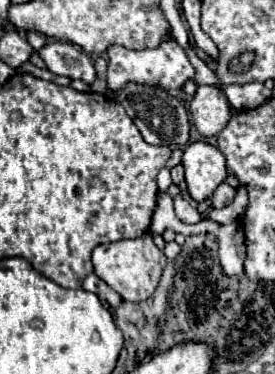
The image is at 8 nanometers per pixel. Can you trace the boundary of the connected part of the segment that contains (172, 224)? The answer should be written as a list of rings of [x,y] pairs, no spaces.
[[[158,205],[156,213],[152,217],[152,223],[150,223],[150,231],[152,233],[162,233],[164,229],[174,229],[176,233],[182,233],[182,235],[196,235],[196,233],[210,231],[210,225],[214,229],[214,223],[208,223],[206,219],[202,219],[198,225],[186,225],[174,215],[172,205]]]

